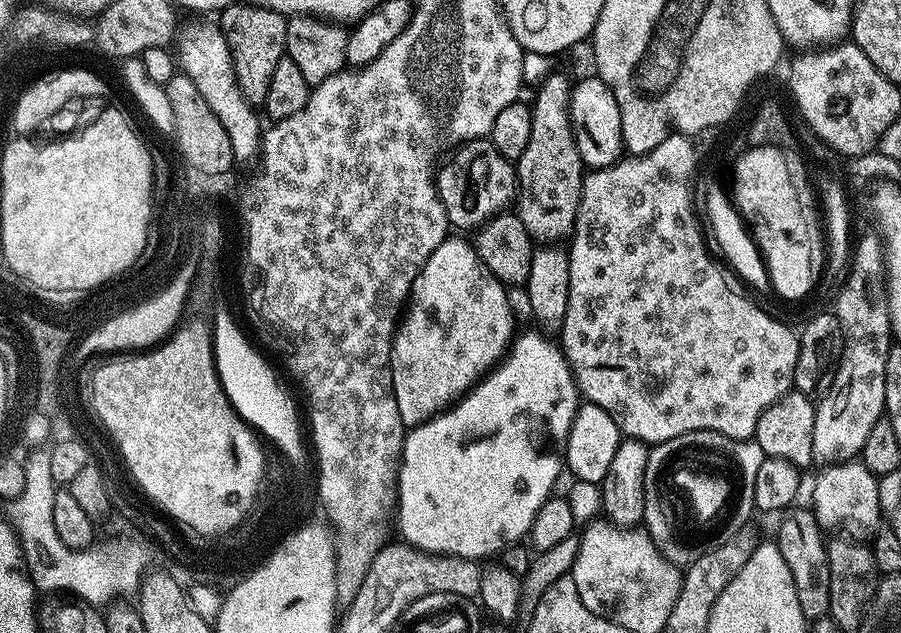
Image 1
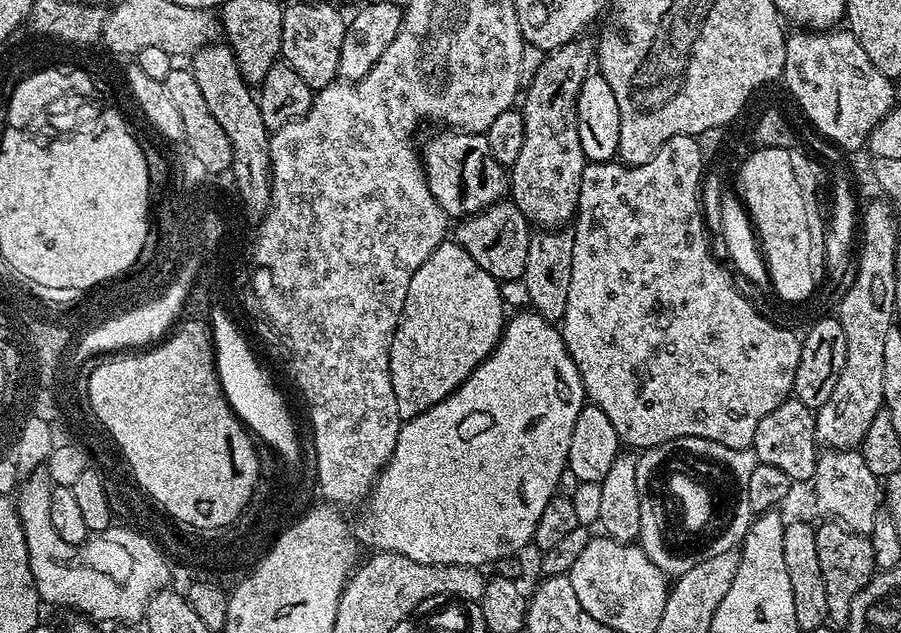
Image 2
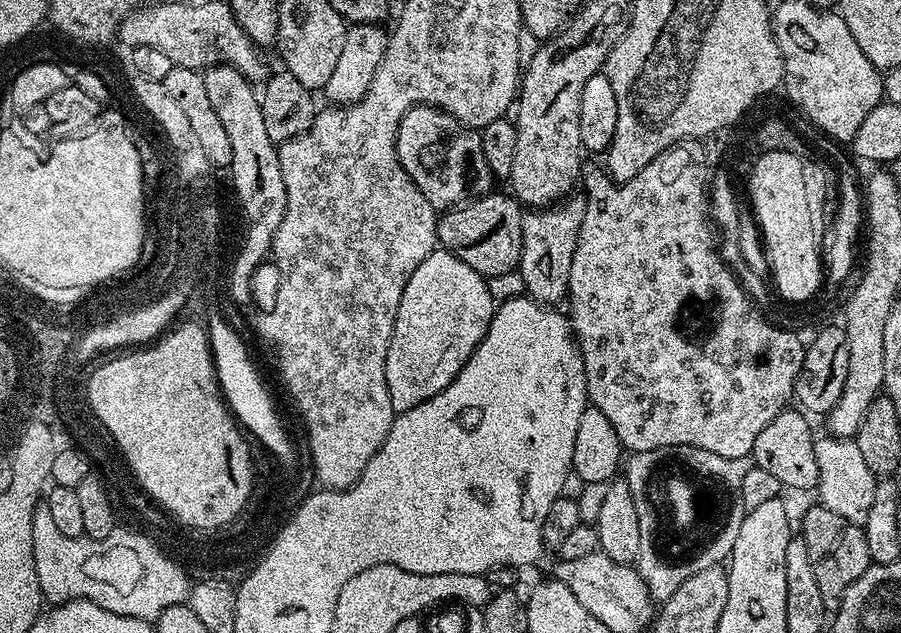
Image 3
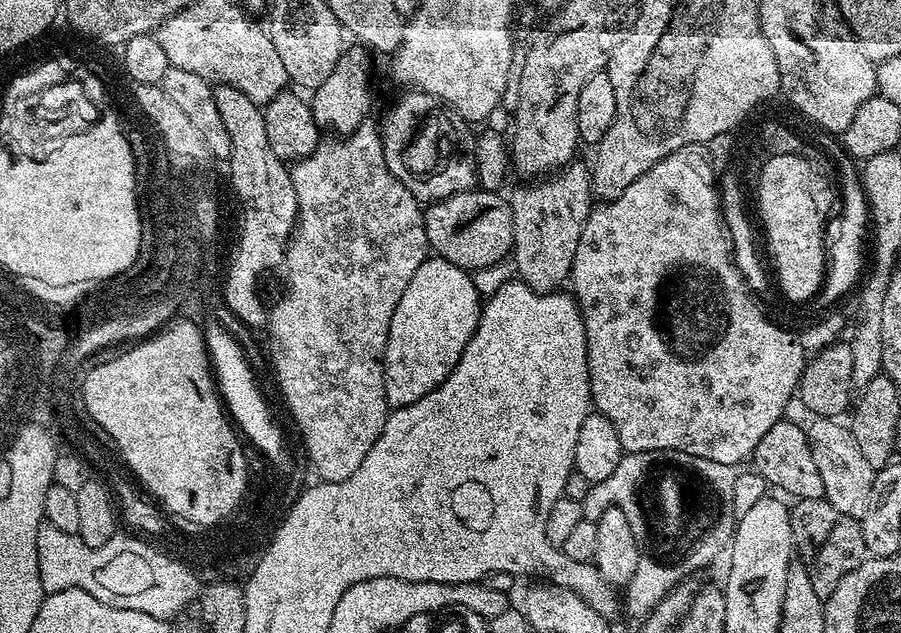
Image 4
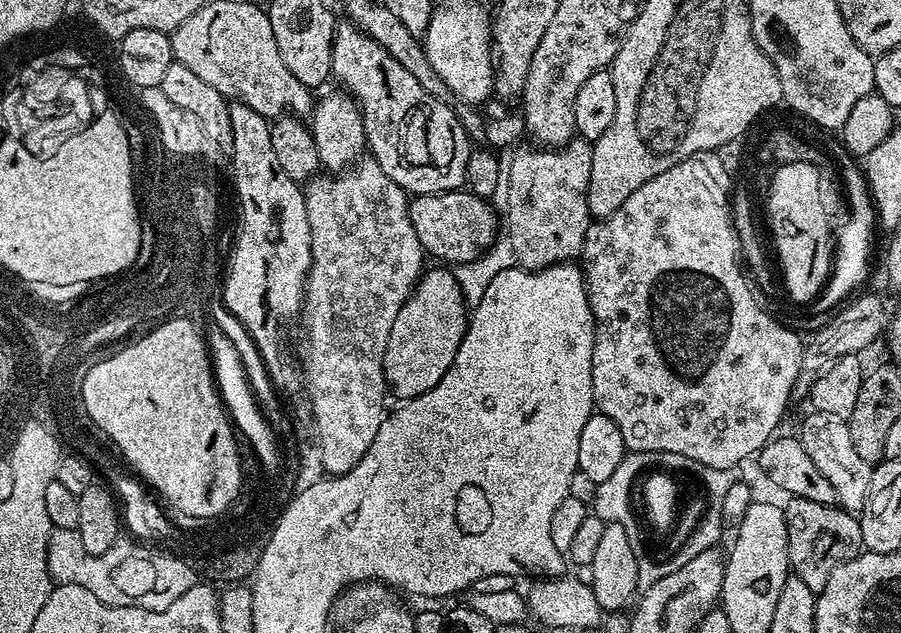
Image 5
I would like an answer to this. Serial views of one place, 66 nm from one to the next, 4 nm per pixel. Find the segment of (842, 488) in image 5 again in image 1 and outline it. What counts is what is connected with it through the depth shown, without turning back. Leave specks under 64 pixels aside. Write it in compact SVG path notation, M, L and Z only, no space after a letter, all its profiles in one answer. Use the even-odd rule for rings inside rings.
M862 462L836 464L825 467L823 471L812 488L812 501L810 501L810 507L821 532L843 534L853 542L871 541L882 528L878 477L870 470L866 470Z

